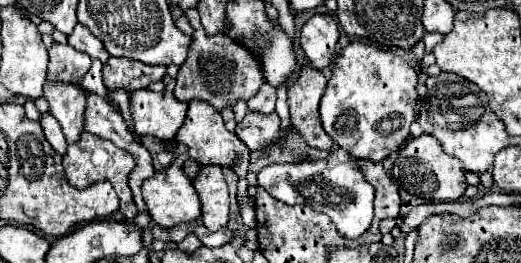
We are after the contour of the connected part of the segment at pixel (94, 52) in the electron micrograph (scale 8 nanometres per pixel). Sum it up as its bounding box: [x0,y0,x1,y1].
[67,24,109,62]

